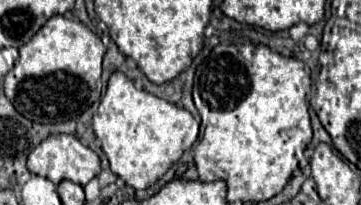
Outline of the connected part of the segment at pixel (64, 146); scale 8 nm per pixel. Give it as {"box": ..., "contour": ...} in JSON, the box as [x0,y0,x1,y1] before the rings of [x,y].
{"box":[27,134,101,186],"contour":[[[57,134],[57,136],[45,138],[45,140],[29,154],[27,168],[29,168],[31,174],[49,178],[53,184],[59,184],[61,180],[71,180],[71,182],[81,184],[81,186],[85,186],[91,178],[95,178],[95,176],[101,172],[99,156],[97,156],[91,148],[83,146],[75,136],[69,136],[69,134]]]}

